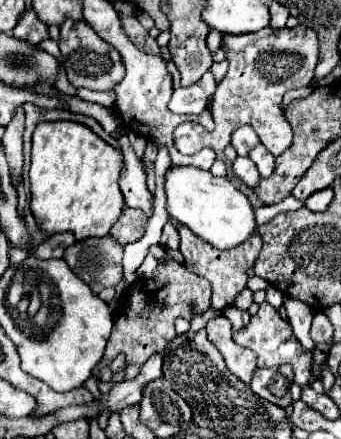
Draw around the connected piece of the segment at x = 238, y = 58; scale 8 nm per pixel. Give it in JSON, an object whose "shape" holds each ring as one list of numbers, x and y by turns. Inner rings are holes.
{"shape":[[266,26,260,32,252,34,224,36,222,46,226,50,230,68,228,76,224,76,224,80,216,88,216,98,214,98,216,130,204,132,207,130,202,125,190,121,184,122,173,132,176,148,186,155,192,155,195,151,210,146,214,148,214,152,222,152,228,146,232,132,248,124,258,134,260,142,274,156,280,156,292,144,292,130,290,124,284,120,284,112,280,108,282,96,292,88,302,88,310,84,314,64,318,62,316,34,304,26,296,26,294,30,288,28,274,30]]}

